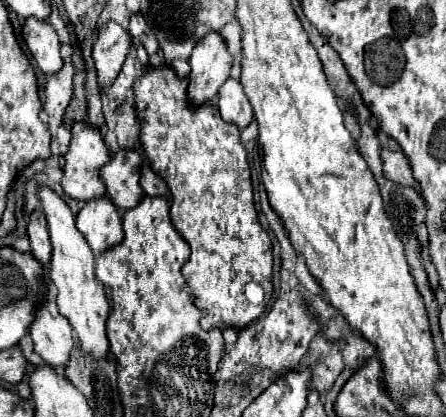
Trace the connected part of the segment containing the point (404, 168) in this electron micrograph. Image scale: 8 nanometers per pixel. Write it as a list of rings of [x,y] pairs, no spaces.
[[[389,138],[389,142],[383,146],[381,158],[383,158],[383,172],[387,174],[387,178],[399,182],[401,186],[415,186],[409,160],[405,158],[401,146],[393,138]]]

